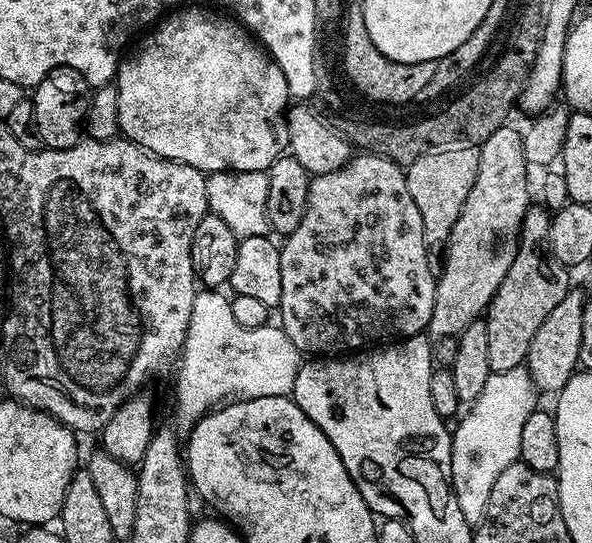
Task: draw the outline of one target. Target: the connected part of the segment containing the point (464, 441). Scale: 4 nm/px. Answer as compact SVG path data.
M526 367L513 371L501 371L489 375L489 383L485 383L485 391L481 391L478 399L458 418L459 426L454 426L451 438L451 464L453 466L453 484L457 503L462 505L463 512L468 515L481 515L487 506L489 491L493 491L493 483L505 467L519 461L521 451L521 431L525 427L525 419L537 408L537 390Z

